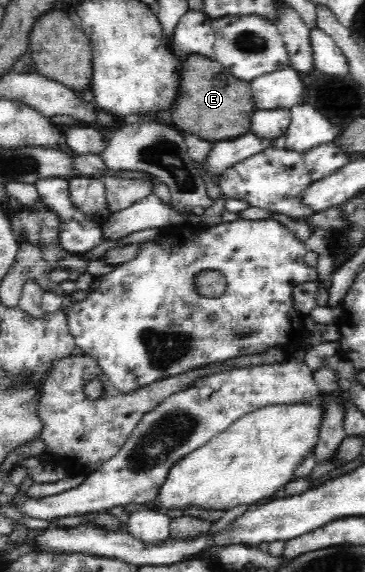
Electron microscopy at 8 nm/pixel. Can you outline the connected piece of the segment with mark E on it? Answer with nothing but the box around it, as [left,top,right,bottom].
[171,54,255,145]

